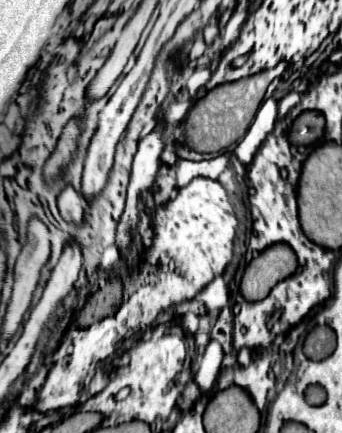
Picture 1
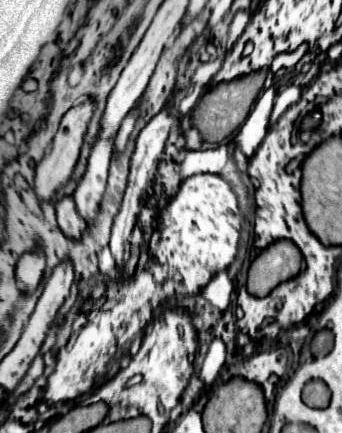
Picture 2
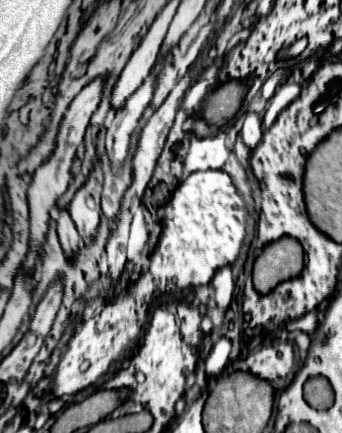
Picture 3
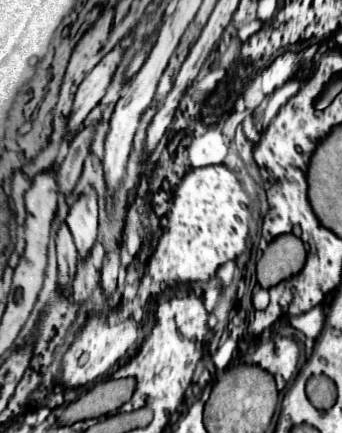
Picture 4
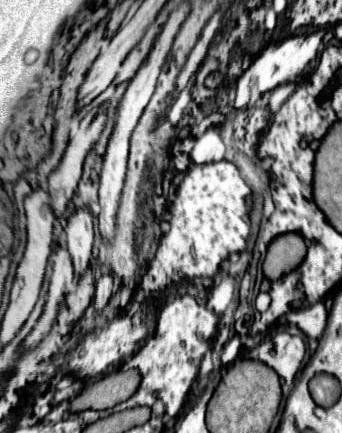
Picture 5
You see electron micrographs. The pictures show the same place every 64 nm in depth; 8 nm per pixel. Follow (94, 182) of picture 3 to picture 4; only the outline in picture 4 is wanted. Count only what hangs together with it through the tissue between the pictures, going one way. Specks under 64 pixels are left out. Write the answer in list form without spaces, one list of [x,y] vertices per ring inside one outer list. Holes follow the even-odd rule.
[[[94,188],[74,202],[68,212],[66,224],[74,236],[78,256],[84,258],[94,246],[98,232],[98,194]]]

